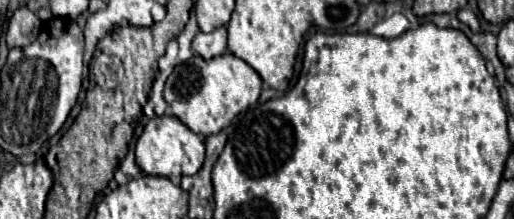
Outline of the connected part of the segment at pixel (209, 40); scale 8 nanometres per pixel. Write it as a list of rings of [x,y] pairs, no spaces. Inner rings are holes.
[[[217,28],[209,34],[197,32],[191,48],[203,58],[213,58],[213,56],[219,56],[219,54],[225,54],[227,52],[227,30]]]

